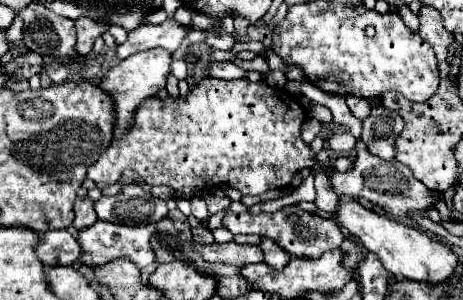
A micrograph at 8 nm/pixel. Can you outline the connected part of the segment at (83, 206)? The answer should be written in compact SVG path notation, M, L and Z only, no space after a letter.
M89 197L77 199L75 205L73 205L73 213L75 213L75 219L73 219L73 227L75 229L89 227L89 225L93 225L97 221L97 215L95 215L95 209L93 209L93 201Z

